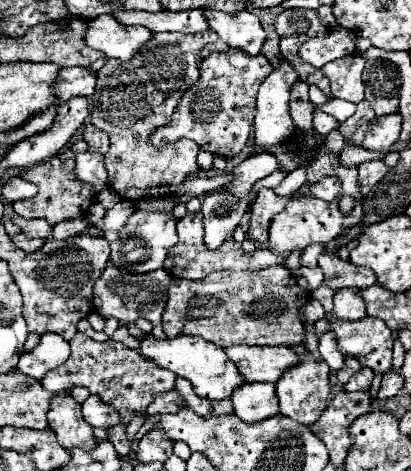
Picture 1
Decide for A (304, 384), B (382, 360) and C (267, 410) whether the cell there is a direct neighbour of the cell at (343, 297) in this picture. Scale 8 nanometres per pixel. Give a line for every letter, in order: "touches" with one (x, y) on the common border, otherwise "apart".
A: apart
B: touches (341, 317)
C: apart

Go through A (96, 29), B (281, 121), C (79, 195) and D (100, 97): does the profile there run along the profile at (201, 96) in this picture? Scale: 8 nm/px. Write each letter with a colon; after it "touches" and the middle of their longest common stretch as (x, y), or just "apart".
A: apart
B: touches (256, 104)
C: apart
D: touches (172, 116)

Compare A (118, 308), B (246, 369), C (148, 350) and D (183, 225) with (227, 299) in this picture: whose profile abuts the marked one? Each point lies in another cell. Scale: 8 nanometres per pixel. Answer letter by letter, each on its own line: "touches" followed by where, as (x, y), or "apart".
A: touches (167, 296)
B: touches (258, 345)
C: touches (197, 336)
D: touches (254, 270)

